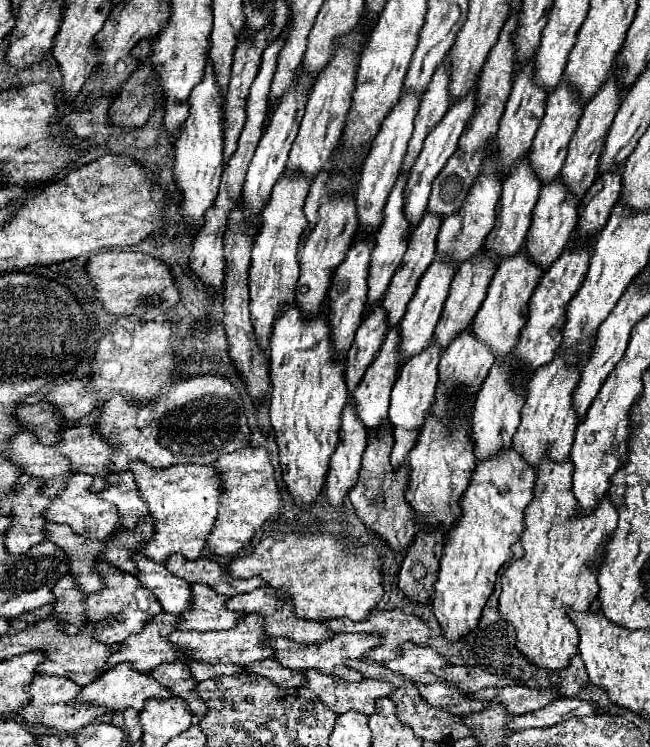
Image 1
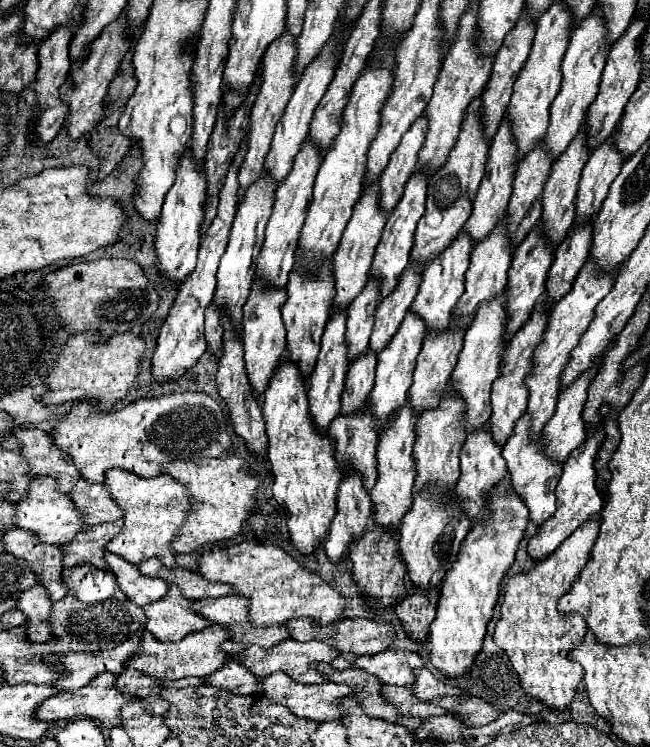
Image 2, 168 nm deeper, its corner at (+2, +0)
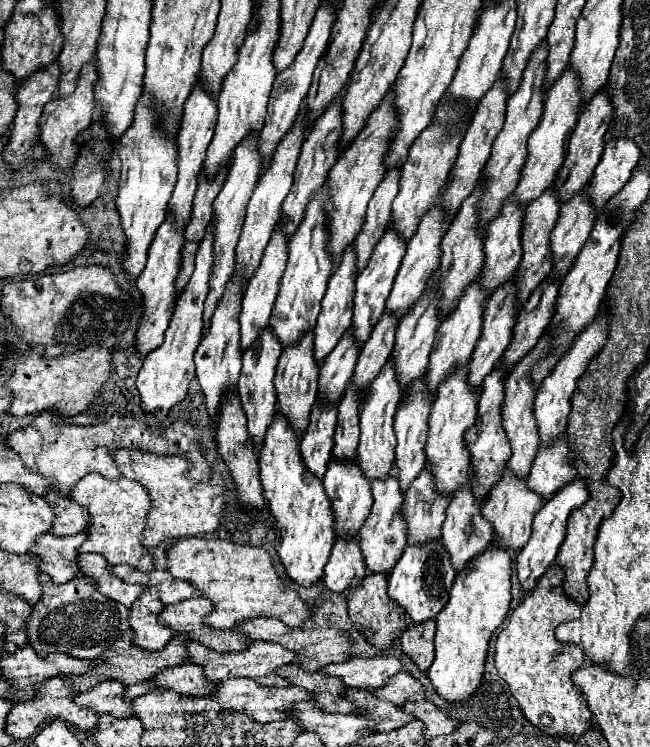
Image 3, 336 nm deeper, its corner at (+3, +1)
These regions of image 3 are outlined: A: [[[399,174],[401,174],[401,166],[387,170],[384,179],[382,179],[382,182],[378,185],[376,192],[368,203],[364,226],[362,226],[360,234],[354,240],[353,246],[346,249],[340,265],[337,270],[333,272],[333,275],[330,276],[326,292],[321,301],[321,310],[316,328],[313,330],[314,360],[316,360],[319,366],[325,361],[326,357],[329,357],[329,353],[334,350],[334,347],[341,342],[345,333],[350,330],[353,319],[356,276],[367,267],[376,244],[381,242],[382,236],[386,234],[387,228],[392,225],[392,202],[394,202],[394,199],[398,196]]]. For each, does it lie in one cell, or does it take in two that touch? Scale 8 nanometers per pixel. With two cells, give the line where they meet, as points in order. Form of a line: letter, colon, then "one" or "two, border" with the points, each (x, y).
A: two, border (353, 246), (355, 254), (354, 270), (357, 273)

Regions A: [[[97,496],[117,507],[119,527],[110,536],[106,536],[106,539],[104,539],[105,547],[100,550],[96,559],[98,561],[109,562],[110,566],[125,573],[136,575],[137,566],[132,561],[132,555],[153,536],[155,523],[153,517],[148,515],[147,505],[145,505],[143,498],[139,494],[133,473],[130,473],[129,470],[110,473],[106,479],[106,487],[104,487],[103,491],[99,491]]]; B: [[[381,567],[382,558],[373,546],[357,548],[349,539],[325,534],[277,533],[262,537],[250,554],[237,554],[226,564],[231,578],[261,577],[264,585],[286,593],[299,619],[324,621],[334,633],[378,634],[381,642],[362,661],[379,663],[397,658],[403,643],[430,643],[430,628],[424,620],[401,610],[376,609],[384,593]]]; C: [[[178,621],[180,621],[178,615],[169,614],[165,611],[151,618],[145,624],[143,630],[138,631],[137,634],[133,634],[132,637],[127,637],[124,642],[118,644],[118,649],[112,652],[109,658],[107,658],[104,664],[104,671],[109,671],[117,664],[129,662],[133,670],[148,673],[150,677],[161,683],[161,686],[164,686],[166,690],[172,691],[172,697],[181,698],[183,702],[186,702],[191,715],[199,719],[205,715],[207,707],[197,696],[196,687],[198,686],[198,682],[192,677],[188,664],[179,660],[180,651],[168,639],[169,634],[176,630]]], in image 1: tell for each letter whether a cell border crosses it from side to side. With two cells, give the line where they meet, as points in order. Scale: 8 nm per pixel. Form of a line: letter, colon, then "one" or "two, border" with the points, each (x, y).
A: two, border (147, 515), (142, 517), (132, 528), (119, 526)
B: two, border (375, 609), (360, 621), (353, 621), (346, 617), (329, 618), (324, 621)
C: two, border (178, 660), (161, 663), (148, 672)

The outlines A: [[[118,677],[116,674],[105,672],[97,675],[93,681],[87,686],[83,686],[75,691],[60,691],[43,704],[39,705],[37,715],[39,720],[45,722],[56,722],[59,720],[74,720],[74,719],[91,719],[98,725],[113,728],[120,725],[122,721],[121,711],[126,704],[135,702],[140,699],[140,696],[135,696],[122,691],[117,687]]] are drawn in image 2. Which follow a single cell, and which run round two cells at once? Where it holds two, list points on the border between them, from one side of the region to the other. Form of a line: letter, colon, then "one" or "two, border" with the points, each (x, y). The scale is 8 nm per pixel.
A: one

